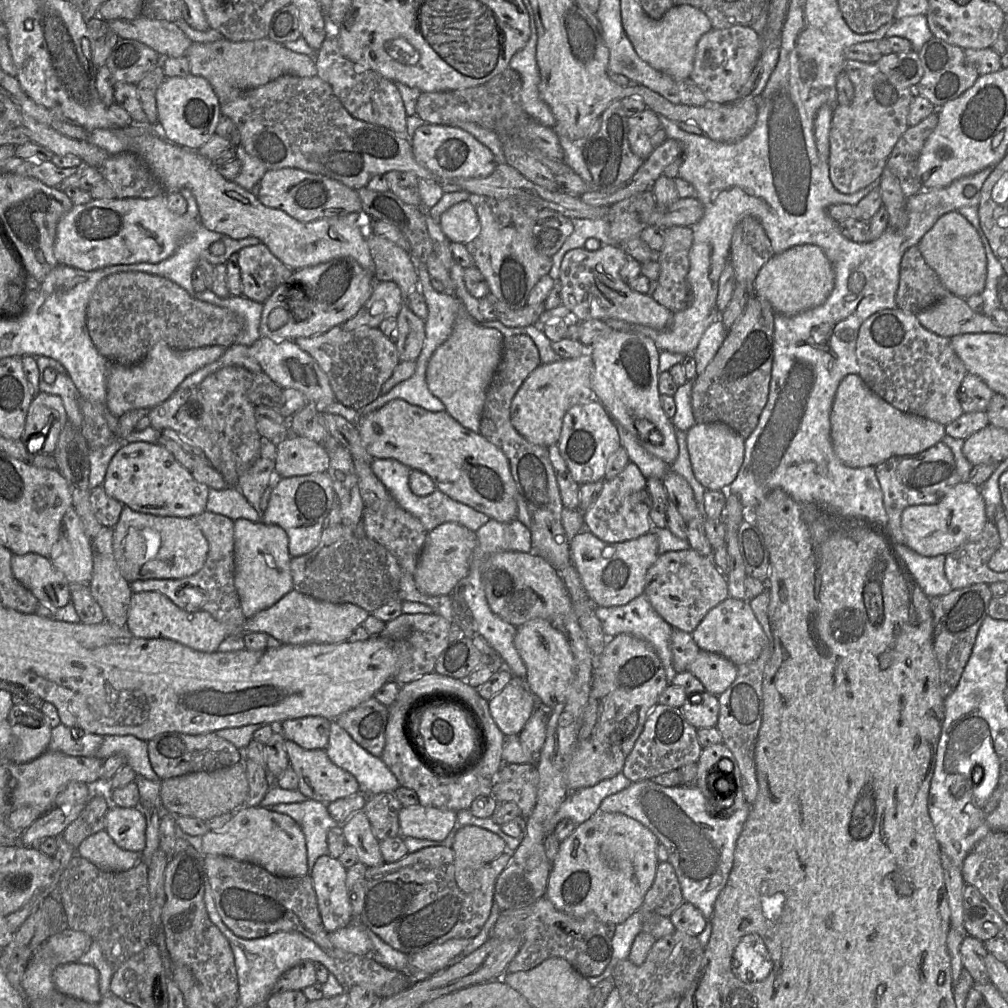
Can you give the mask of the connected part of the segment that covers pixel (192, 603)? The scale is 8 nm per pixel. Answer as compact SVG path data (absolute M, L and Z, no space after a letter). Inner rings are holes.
M205 511L192 518L209 543L209 552L203 568L180 579L147 579L130 583L133 592L158 591L178 607L188 611L207 611L229 628L229 635L244 633L245 617L235 588L234 521L227 516Z

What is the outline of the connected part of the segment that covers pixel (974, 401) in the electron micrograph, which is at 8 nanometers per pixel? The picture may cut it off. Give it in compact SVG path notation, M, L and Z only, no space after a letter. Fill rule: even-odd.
M967 374L959 392L959 402L965 413L985 412L995 393L978 376Z

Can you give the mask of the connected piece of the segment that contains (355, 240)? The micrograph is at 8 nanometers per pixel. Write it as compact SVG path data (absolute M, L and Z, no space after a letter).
M152 133L133 137L128 143L128 152L136 154L147 165L165 194L180 192L183 188L190 190L197 201L199 220L207 229L232 239L258 238L293 271L336 258L350 257L375 276L375 265L366 240L367 232L365 227L357 224L358 213L310 222L298 221L282 210L264 206L250 191L225 179L212 161L198 150L170 143Z

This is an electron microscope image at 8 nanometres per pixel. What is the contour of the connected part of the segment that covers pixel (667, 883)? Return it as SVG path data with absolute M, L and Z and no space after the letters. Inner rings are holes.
M659 862L653 884L644 897L641 910L669 917L683 902L674 867L669 862Z

